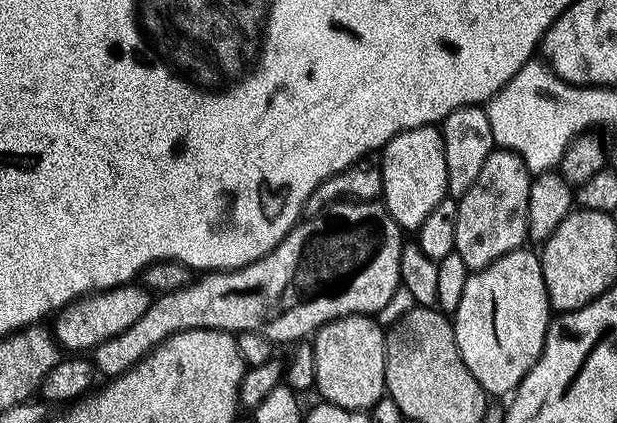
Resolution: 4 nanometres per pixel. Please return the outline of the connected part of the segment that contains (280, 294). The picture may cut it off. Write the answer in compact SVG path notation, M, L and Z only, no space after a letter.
M346 199L341 203L335 203L316 217L299 220L298 224L290 230L289 235L273 251L266 253L260 259L241 265L238 269L203 272L190 285L186 285L182 289L173 290L171 293L157 294L151 300L148 311L144 311L144 315L140 315L140 319L136 319L136 323L132 323L132 327L126 328L125 331L120 331L120 335L112 335L112 339L104 339L104 343L100 343L93 349L92 364L101 376L103 373L103 378L113 379L124 375L133 365L140 363L157 345L164 343L172 335L183 333L189 329L219 329L225 333L235 335L240 333L259 333L268 338L271 343L279 343L278 341L297 343L314 335L319 328L330 321L339 320L341 317L347 317L350 314L377 315L380 307L384 307L384 303L388 303L388 299L392 299L392 291L396 291L400 287L400 251L404 244L404 238L402 237L404 237L404 230L398 226L396 219L392 219L392 215L387 211L385 205L378 201Z

